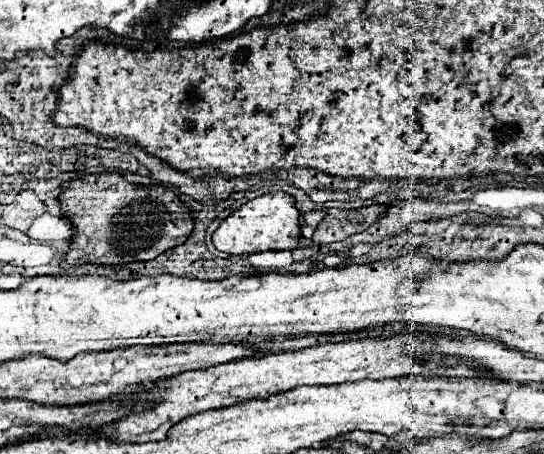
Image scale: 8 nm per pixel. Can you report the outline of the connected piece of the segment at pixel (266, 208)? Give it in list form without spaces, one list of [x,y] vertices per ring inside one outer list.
[[[283,191],[265,193],[251,199],[231,217],[221,221],[221,227],[213,235],[213,245],[227,255],[251,255],[261,251],[293,251],[301,241],[301,225],[295,199]]]

